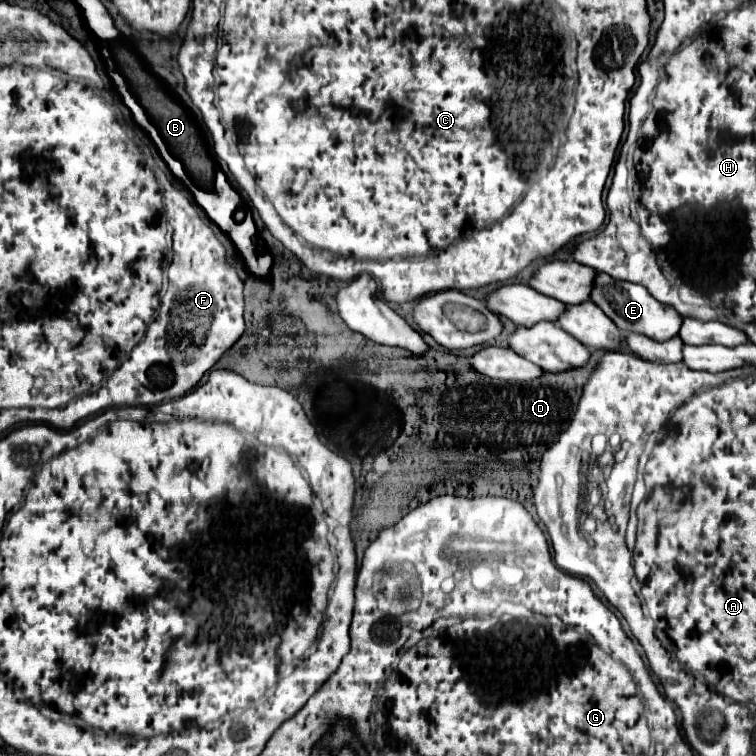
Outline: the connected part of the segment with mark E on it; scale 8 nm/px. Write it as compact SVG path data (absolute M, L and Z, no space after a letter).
M595 272L591 302L597 304L617 324L621 332L641 332L655 340L669 340L671 336L677 336L681 328L681 314L677 314L671 306L653 300L653 296L649 296L649 292L643 286L633 282L613 280L605 272Z

